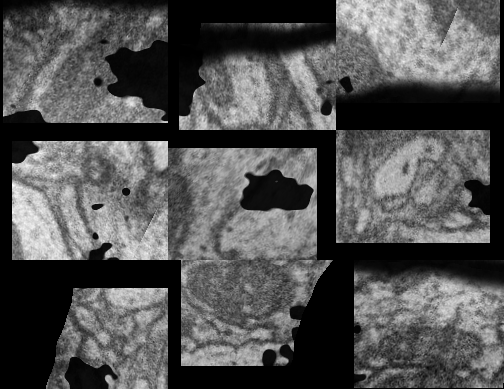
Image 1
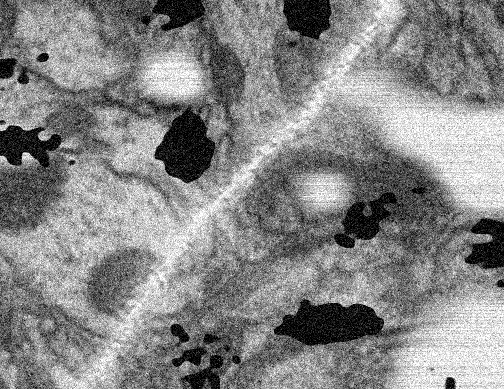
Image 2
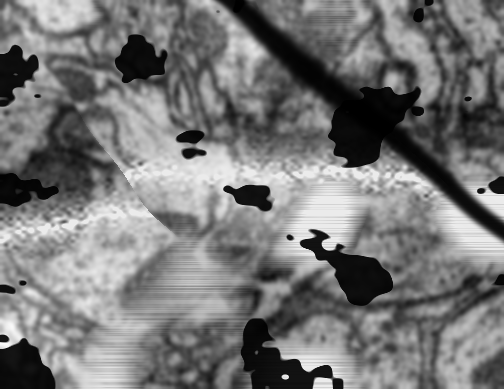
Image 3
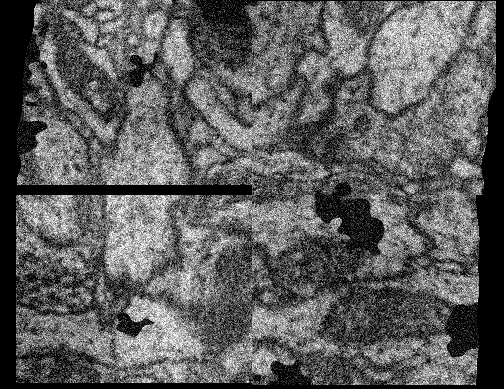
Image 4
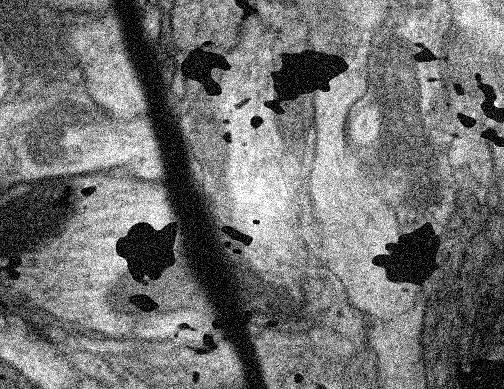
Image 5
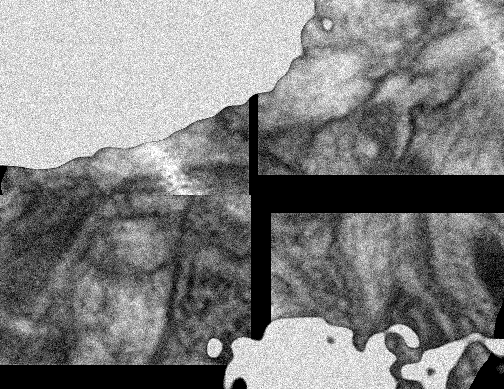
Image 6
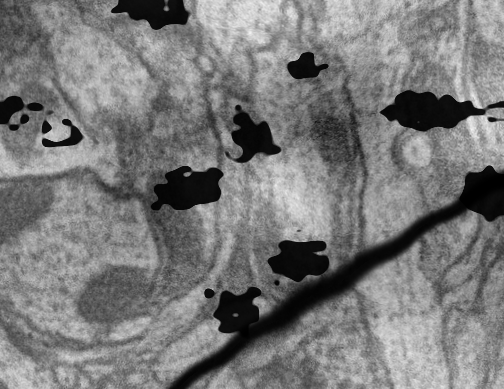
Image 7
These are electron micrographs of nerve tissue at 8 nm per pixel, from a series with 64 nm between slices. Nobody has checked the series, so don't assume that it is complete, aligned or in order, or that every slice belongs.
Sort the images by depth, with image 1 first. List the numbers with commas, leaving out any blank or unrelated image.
1, 3, 2, 6, 4, 5, 7

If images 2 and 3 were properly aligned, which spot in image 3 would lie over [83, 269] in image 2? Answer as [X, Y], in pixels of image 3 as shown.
[110, 282]

